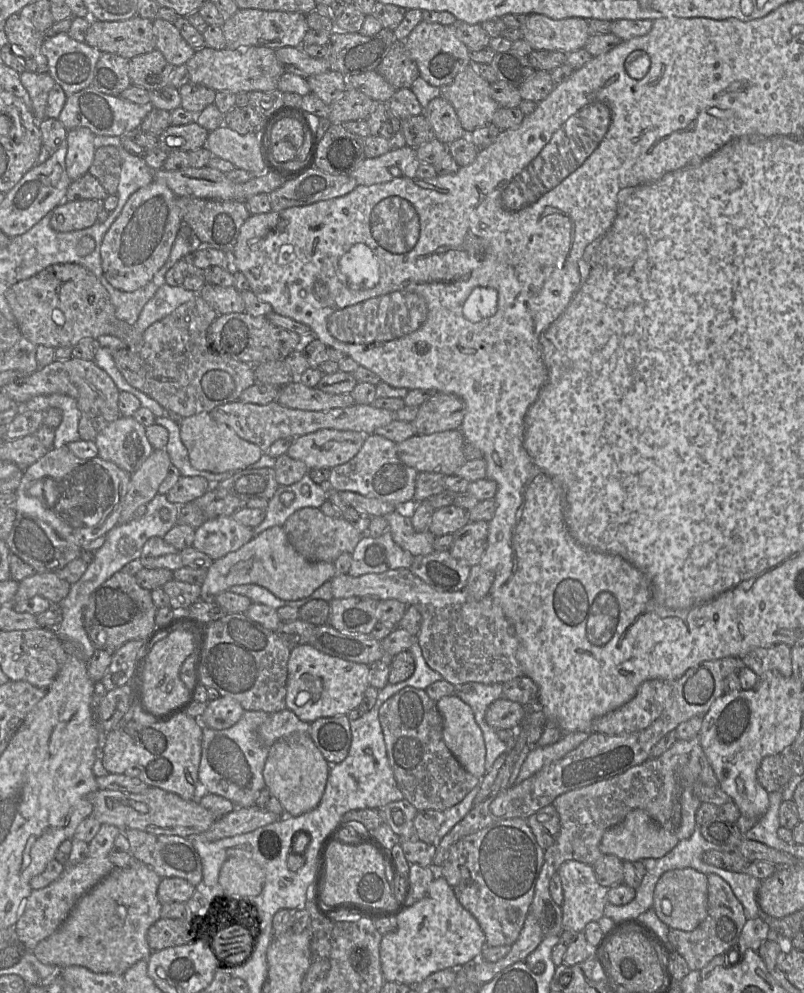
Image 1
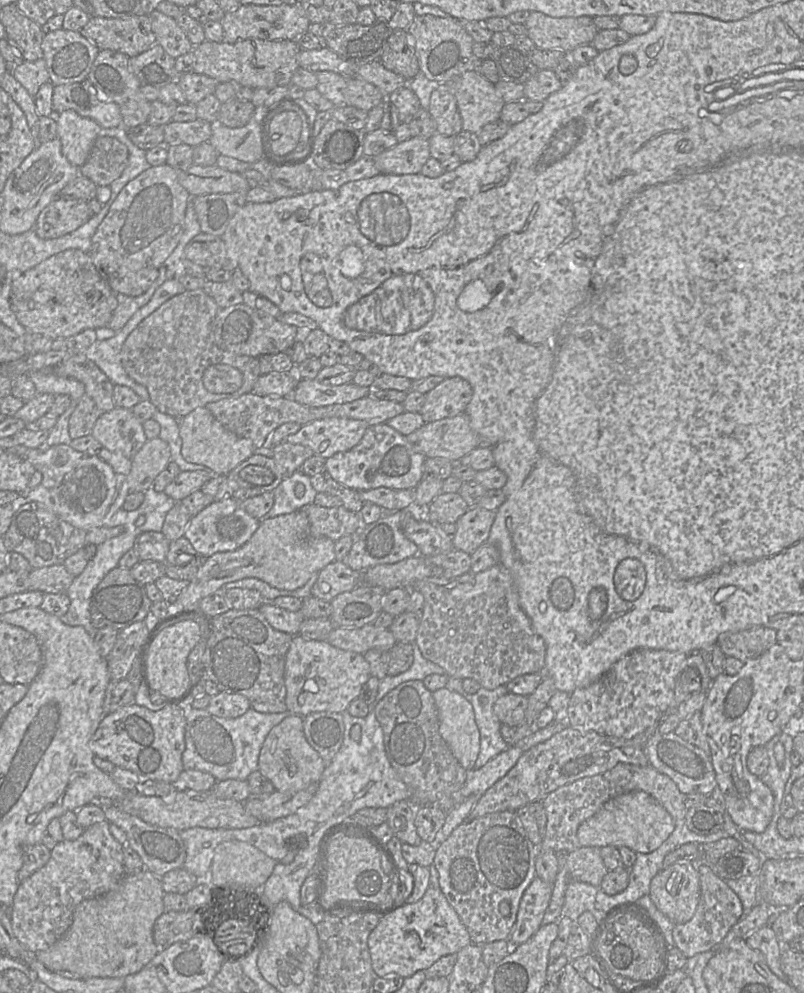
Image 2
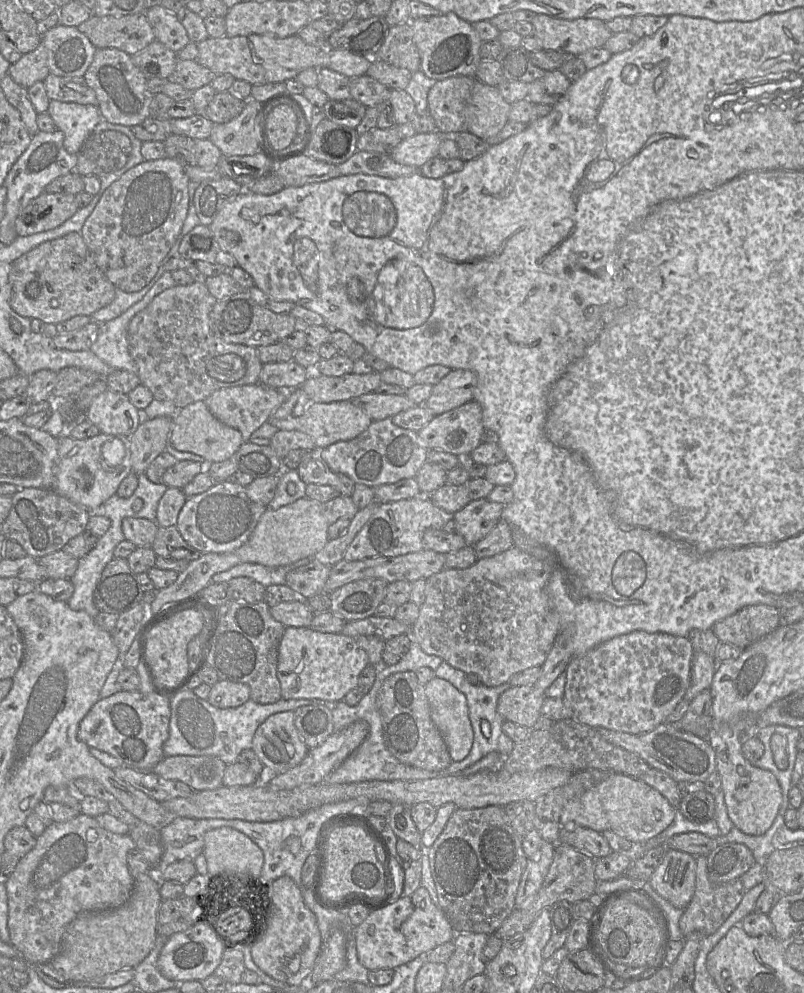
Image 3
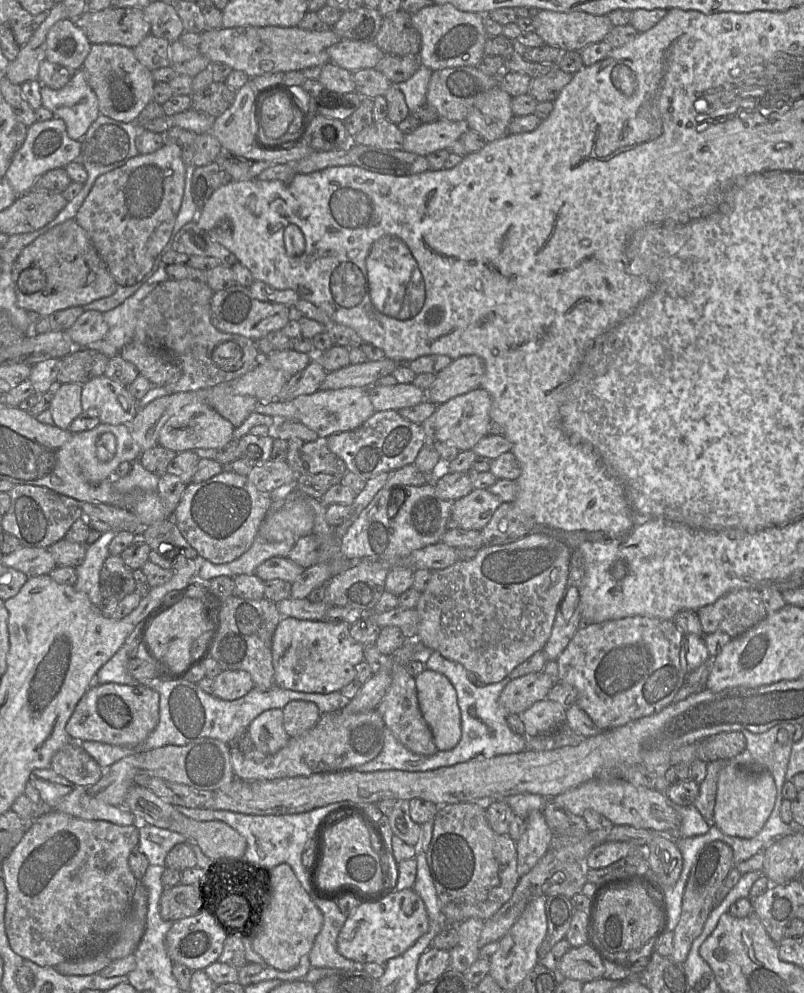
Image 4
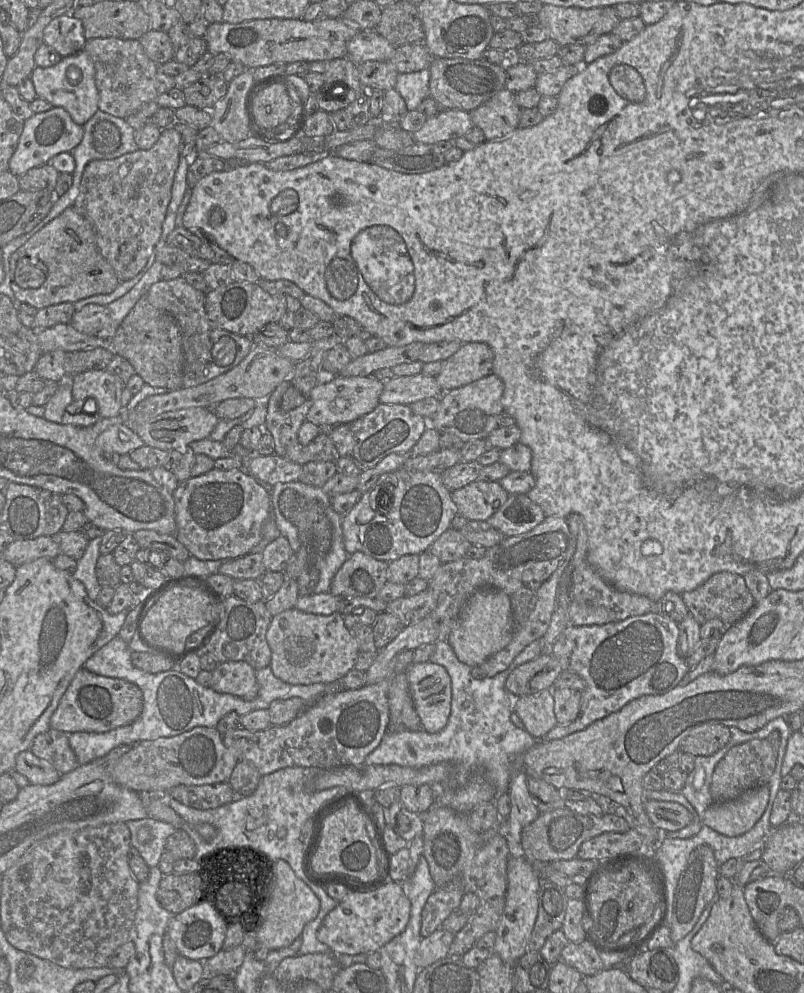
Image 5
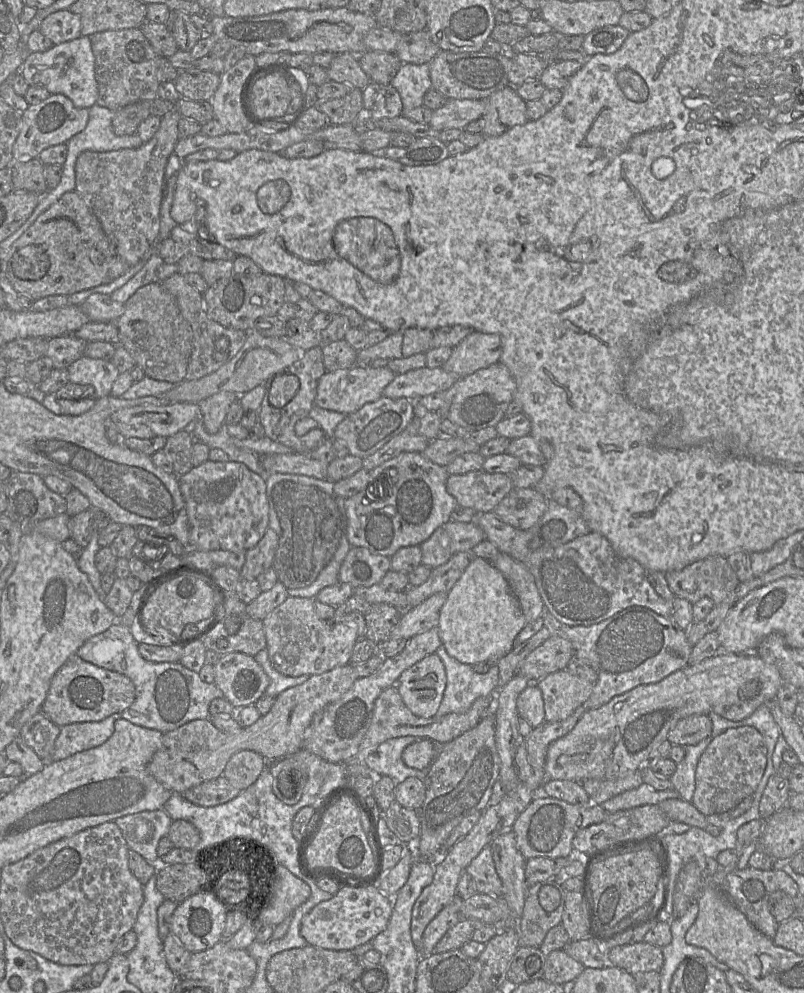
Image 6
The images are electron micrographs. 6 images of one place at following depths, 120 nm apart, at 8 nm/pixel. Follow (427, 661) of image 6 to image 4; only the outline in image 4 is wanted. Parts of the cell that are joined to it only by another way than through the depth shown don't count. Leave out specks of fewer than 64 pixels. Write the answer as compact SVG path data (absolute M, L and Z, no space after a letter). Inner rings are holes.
M428 668L415 677L415 684L420 711L431 729L437 749L453 749L462 736L461 712L454 686L446 676Z

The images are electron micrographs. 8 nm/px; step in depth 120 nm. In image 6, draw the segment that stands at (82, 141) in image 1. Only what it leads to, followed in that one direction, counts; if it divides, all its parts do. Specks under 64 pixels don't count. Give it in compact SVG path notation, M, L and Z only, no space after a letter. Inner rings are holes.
M89 36L54 44L44 52L27 53L20 69L21 75L30 86L45 88L50 94L63 94L77 108L91 108L98 98L98 85L95 74L95 56Z

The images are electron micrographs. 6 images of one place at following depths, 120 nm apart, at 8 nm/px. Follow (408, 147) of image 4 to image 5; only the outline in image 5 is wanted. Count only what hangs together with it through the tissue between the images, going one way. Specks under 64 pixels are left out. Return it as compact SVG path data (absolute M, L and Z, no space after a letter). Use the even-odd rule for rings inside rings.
M442 110L430 117L424 125L414 132L415 142L436 144L440 141L464 136L473 126L470 112L463 110Z

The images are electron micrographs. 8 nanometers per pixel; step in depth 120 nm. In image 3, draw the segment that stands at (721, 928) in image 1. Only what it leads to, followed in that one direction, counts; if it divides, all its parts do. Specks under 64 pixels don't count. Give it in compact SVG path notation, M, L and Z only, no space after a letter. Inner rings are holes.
M706 856L696 857L694 895L679 920L679 929L682 937L691 933L699 933L703 937L715 933L737 908L745 892L740 879L725 884L712 883L708 878L706 860Z

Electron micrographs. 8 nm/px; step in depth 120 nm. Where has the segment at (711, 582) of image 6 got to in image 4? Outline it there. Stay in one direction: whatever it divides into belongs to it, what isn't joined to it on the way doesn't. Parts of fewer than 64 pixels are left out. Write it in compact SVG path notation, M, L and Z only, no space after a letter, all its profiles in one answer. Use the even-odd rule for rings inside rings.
M751 588L728 592L696 613L705 634L721 631L731 638L741 636L769 614L760 592Z

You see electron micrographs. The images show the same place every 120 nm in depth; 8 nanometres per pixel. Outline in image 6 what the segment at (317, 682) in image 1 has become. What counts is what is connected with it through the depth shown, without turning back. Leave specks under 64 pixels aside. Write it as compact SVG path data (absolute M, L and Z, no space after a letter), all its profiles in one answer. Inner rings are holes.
M288 597L277 606L262 621L272 667L283 675L297 677L320 675L350 663L357 632L354 626L336 621L334 614L335 607L316 598Z

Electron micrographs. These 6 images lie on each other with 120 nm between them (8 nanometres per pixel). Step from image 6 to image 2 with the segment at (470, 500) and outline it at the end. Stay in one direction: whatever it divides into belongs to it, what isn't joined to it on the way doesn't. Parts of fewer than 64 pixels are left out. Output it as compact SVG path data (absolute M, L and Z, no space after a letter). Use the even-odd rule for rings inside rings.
M479 506L470 507L455 523L453 548L471 555L487 541L495 516L496 511Z

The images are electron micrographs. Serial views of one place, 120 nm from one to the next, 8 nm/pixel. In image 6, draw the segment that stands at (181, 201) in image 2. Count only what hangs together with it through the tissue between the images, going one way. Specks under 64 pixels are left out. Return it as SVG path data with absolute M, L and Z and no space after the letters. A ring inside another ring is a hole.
M176 109L165 114L154 136L138 148L109 152L84 151L75 164L75 191L98 219L119 257L129 267L136 265L152 246L160 230L160 208L164 195L165 170L179 140L178 123L182 116Z

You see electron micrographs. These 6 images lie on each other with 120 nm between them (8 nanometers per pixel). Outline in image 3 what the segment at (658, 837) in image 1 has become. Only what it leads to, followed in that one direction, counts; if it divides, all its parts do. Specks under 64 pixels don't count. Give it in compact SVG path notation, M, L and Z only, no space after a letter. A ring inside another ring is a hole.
M610 772L600 783L580 797L569 801L562 811L559 822L564 829L580 826L600 833L611 830L636 844L660 834L674 818L675 808L656 789L638 778Z

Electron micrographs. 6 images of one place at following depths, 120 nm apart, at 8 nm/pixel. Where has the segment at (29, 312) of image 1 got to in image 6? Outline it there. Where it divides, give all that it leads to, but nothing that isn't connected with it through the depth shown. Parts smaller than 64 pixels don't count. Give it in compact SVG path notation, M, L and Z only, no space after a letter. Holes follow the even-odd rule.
M74 190L63 194L12 244L7 253L6 277L17 294L35 301L52 295L68 296L108 284L129 268L117 254L94 213Z

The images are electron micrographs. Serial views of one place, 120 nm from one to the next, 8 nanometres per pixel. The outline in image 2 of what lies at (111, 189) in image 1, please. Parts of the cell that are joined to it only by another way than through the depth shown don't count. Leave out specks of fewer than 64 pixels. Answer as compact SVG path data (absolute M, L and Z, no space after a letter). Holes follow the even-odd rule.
M122 126L102 128L79 173L97 186L109 187L119 178L128 164L126 140L129 137L126 130Z

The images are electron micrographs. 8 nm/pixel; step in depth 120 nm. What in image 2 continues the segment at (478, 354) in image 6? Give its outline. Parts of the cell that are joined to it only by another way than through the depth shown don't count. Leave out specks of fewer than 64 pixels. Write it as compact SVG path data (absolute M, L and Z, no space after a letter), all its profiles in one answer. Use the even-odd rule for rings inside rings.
M461 377L443 379L425 394L419 413L425 423L451 418L466 411L472 399L470 383Z

